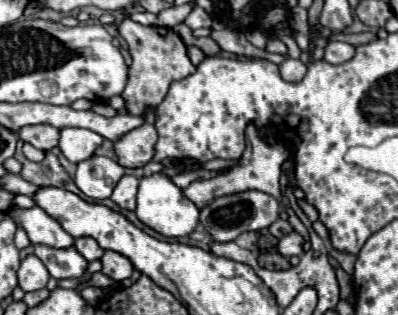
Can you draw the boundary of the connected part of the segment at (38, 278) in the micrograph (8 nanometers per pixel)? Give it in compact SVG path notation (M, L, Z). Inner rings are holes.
M28 255L26 259L22 259L22 263L18 267L18 285L24 291L42 289L42 287L46 287L48 279L50 279L50 273L36 255Z

